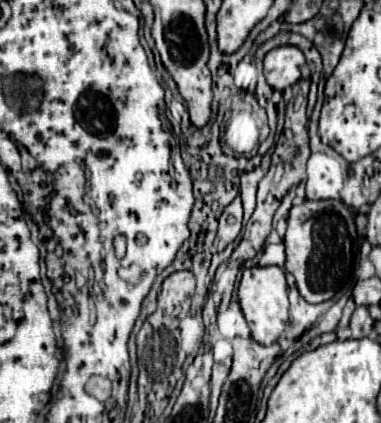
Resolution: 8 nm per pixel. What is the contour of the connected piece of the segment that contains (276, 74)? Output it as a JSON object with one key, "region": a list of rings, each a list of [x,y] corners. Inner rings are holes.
{"region":[[[283,45],[267,53],[267,57],[263,59],[263,67],[267,83],[273,89],[285,91],[299,81],[301,69],[305,67],[305,57],[301,49],[295,49],[293,45]]]}

